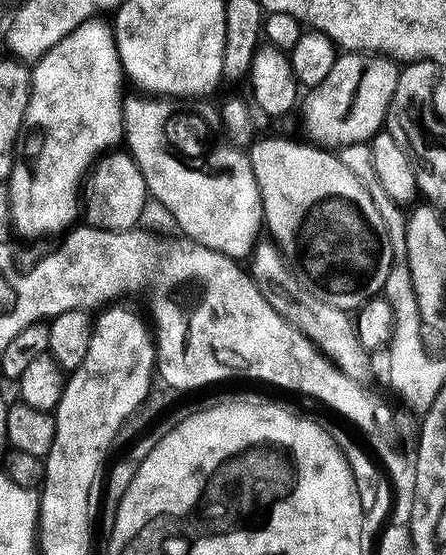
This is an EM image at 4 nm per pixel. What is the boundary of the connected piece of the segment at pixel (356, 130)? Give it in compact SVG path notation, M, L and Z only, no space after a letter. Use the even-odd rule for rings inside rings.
M364 51L342 52L340 56L338 56L337 62L331 67L330 73L327 74L327 79L323 79L323 83L312 86L312 88L310 88L308 92L306 92L309 93L306 95L306 97L304 94L303 105L305 101L305 127L309 131L310 135L314 137L310 138L312 138L312 140L321 147L334 147L333 145L337 145L336 147L344 147L346 145L359 145L368 142L371 138L375 136L376 133L382 132L385 123L385 116L387 115L387 111L389 110L389 104L391 103L391 95L395 95L398 72L398 62L384 55L374 55L372 53L366 53Z

